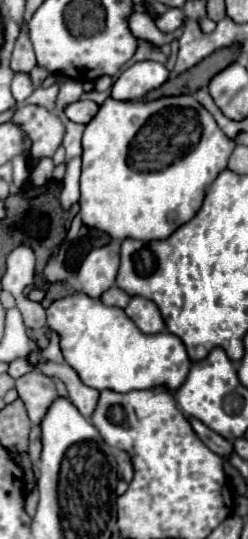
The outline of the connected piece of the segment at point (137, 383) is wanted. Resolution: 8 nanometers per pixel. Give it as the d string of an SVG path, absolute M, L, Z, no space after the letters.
M83 292L55 300L47 308L47 326L57 332L65 362L79 374L83 384L99 392L167 388L167 392L175 394L191 368L187 350L175 334L143 334L123 308L105 306L99 298Z

